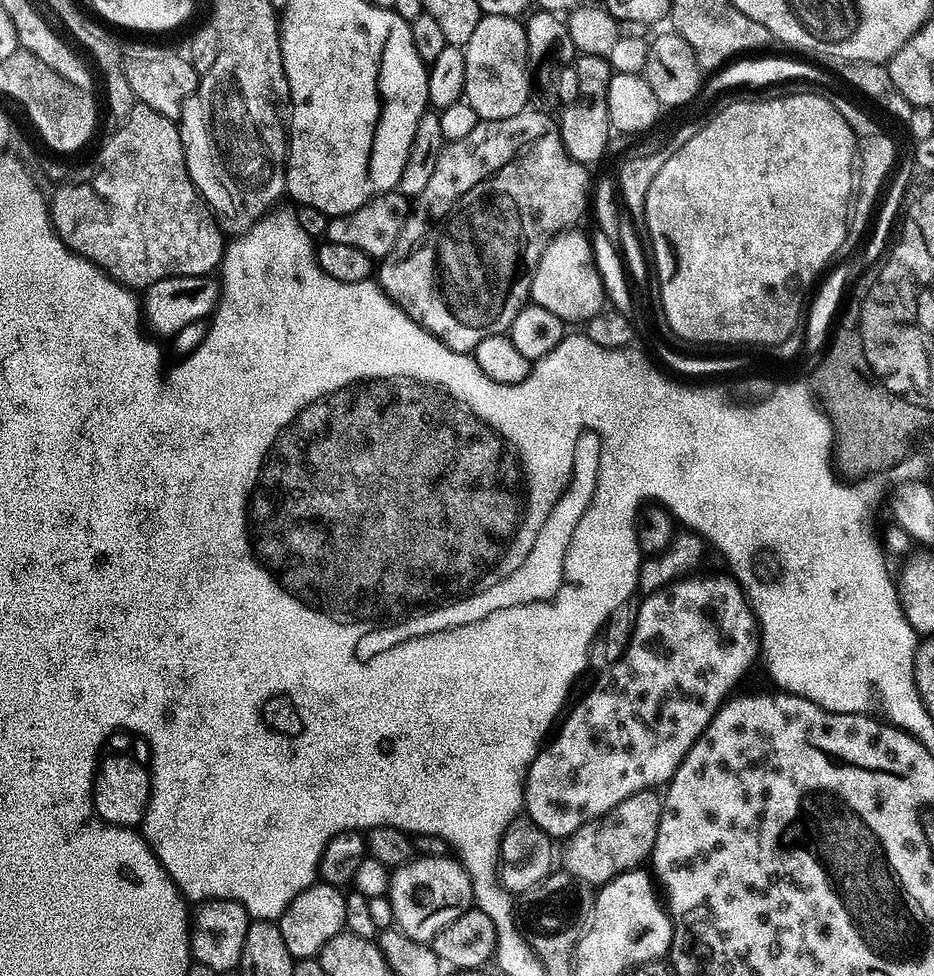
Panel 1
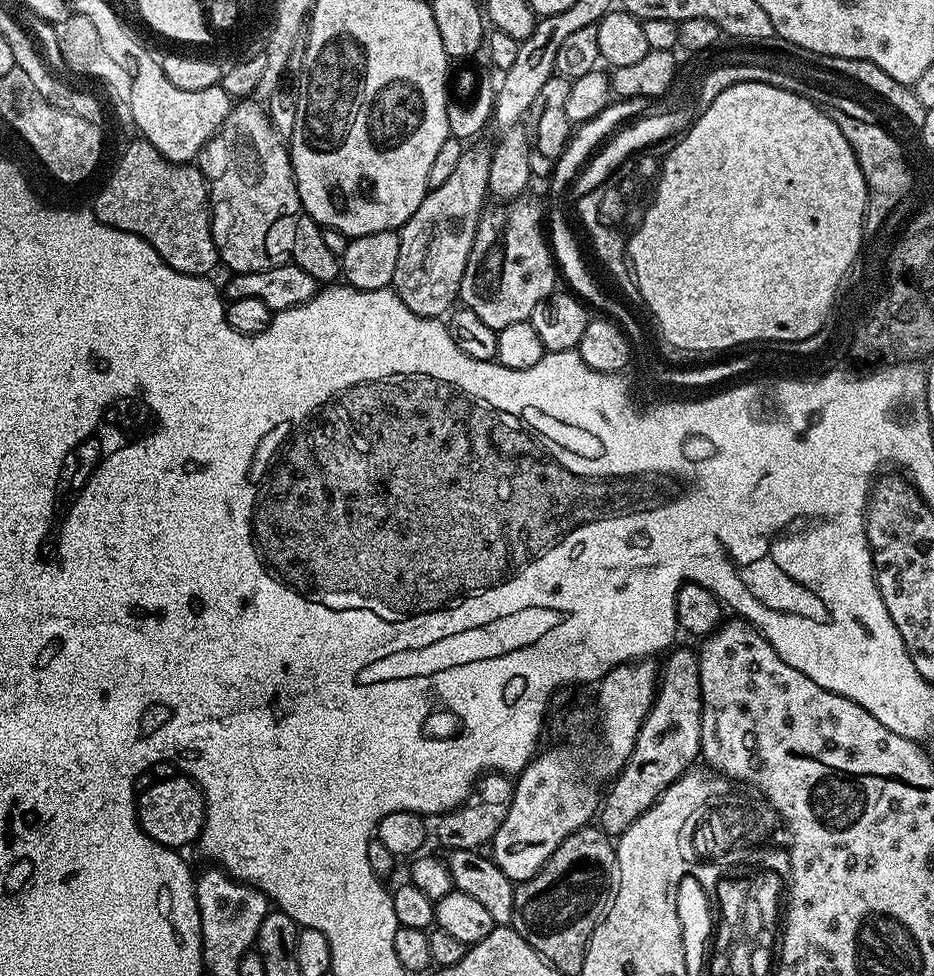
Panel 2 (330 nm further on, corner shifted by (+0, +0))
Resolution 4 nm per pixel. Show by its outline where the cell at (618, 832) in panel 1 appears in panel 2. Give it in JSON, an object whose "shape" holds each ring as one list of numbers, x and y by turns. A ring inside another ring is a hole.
{"shape":[[673,647,663,657,662,667,658,672,656,697,638,730,638,738,634,742,634,750,630,758,620,768,611,781,612,789,603,793,602,803,598,809,598,824,609,836,616,838,625,832,654,802,674,783,701,759,700,743,702,742,702,690,700,689,700,658,695,651,688,648]]}

